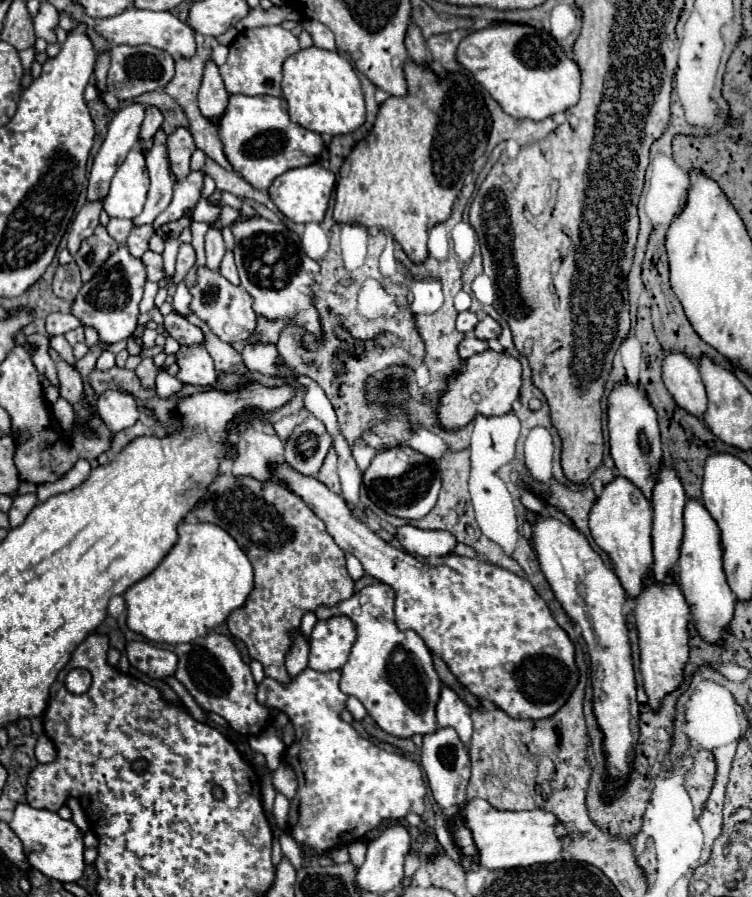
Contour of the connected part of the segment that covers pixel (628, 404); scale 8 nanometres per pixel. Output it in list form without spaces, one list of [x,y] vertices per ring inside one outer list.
[[[628,382],[614,388],[614,392],[608,396],[608,432],[610,432],[610,454],[616,464],[618,476],[632,482],[636,488],[642,490],[642,494],[648,500],[652,500],[656,474],[662,468],[664,452],[656,412],[648,404],[642,388],[636,388]]]

